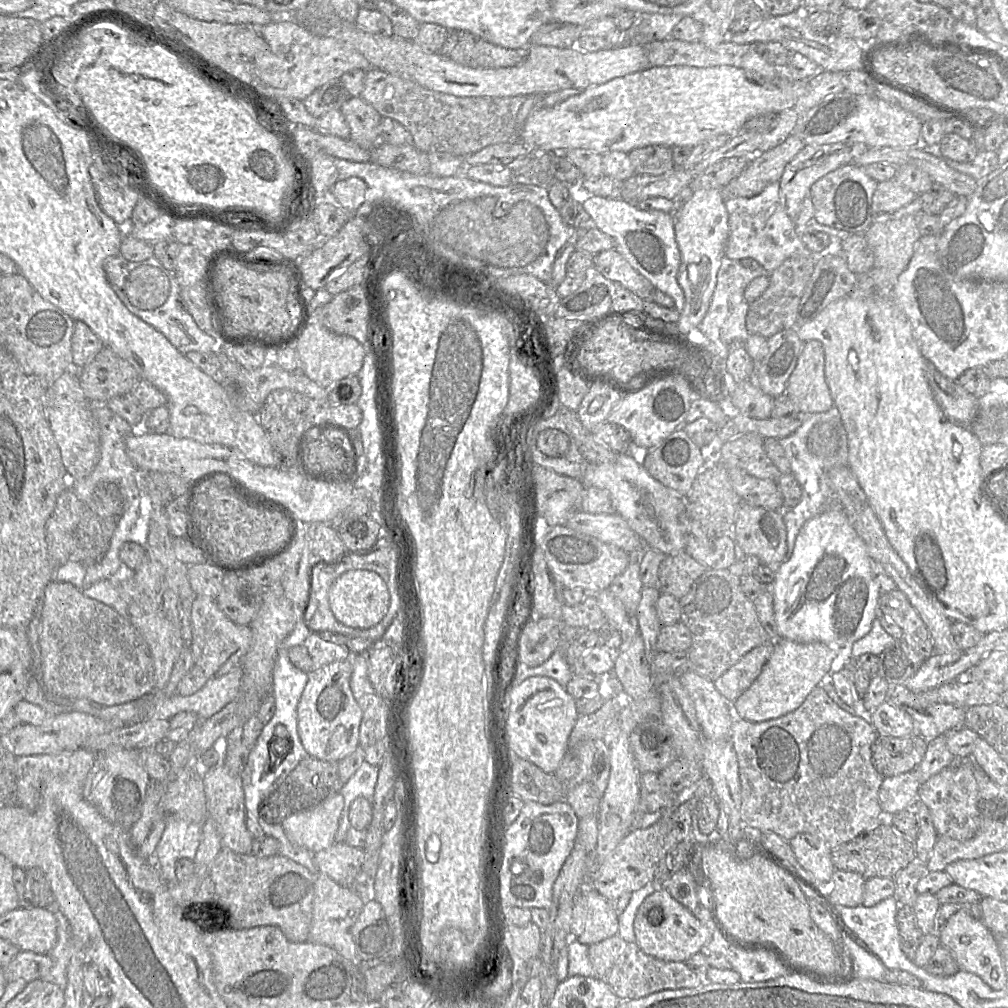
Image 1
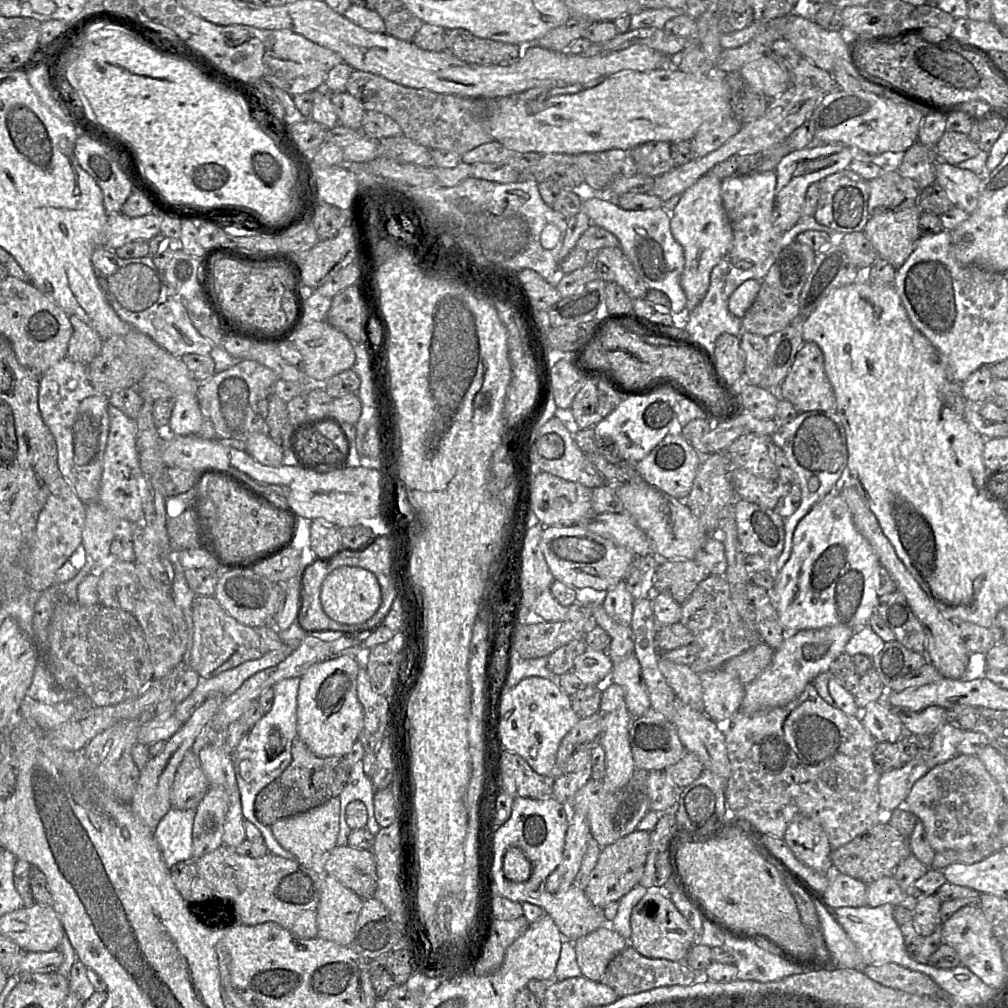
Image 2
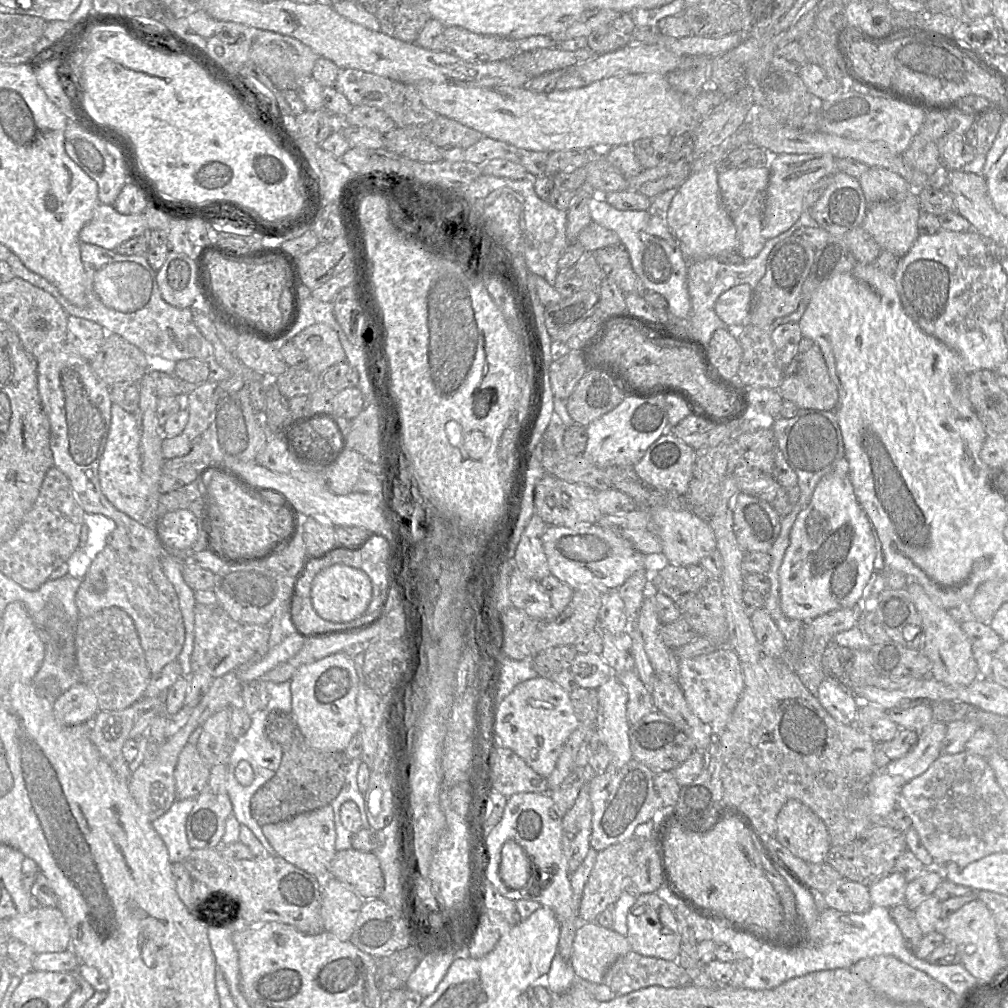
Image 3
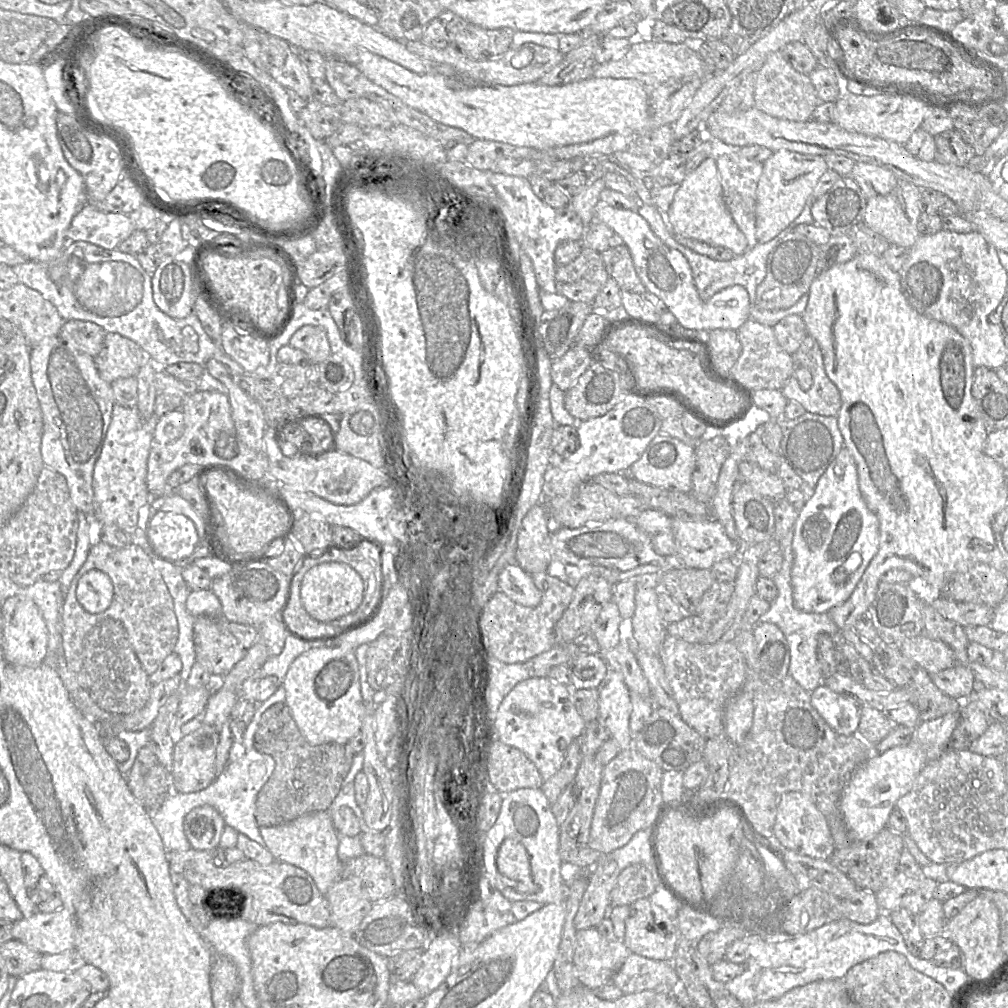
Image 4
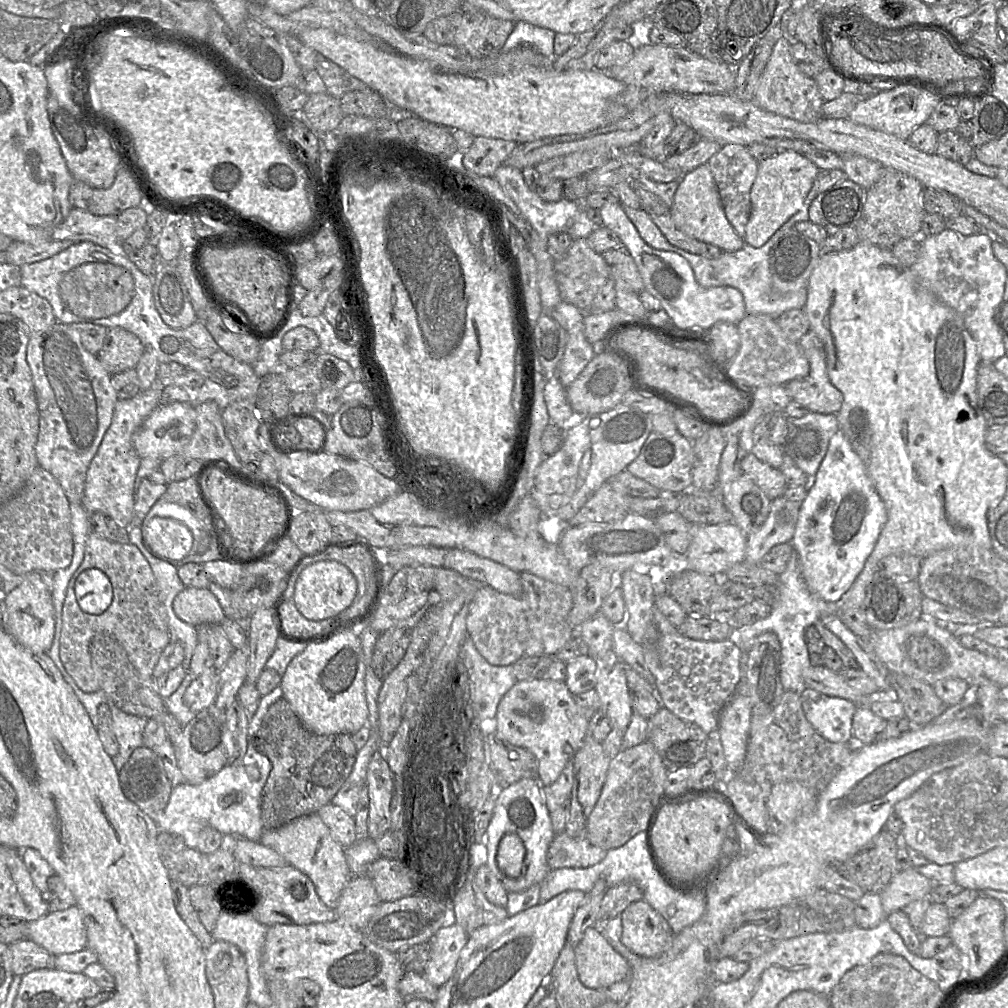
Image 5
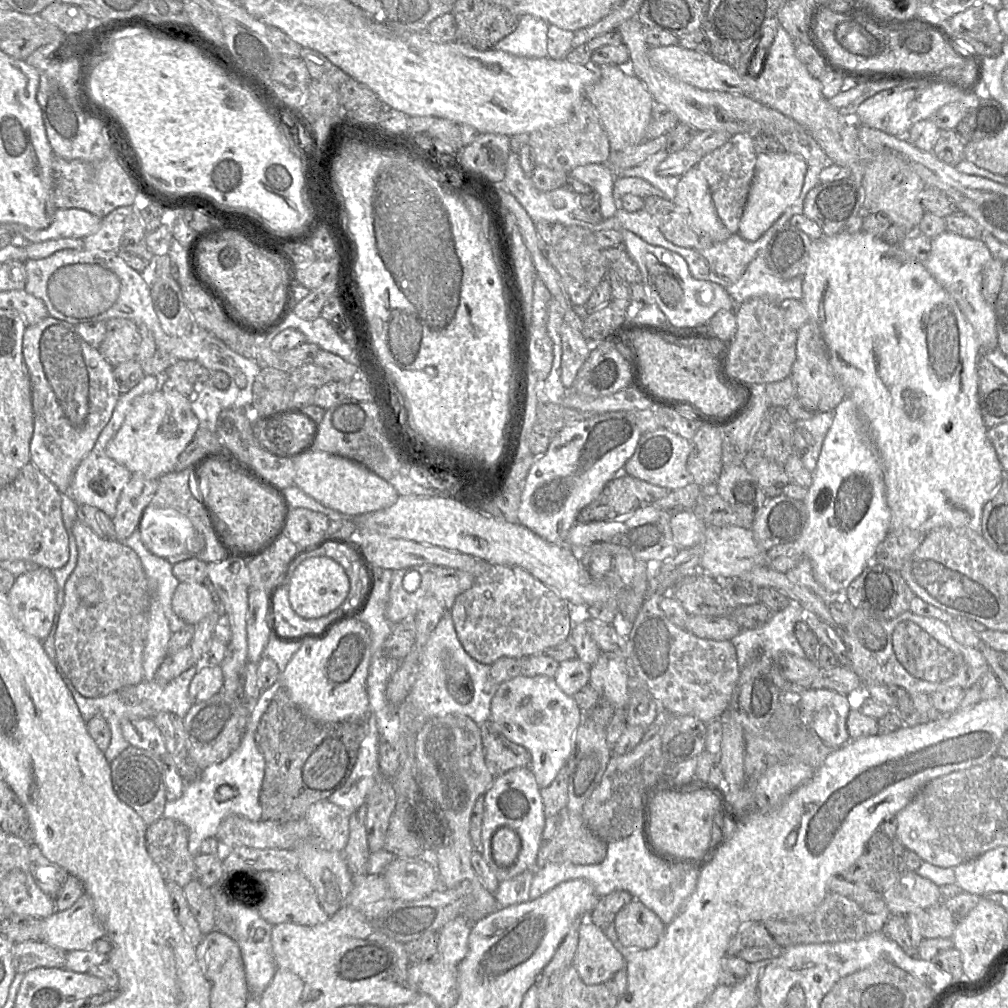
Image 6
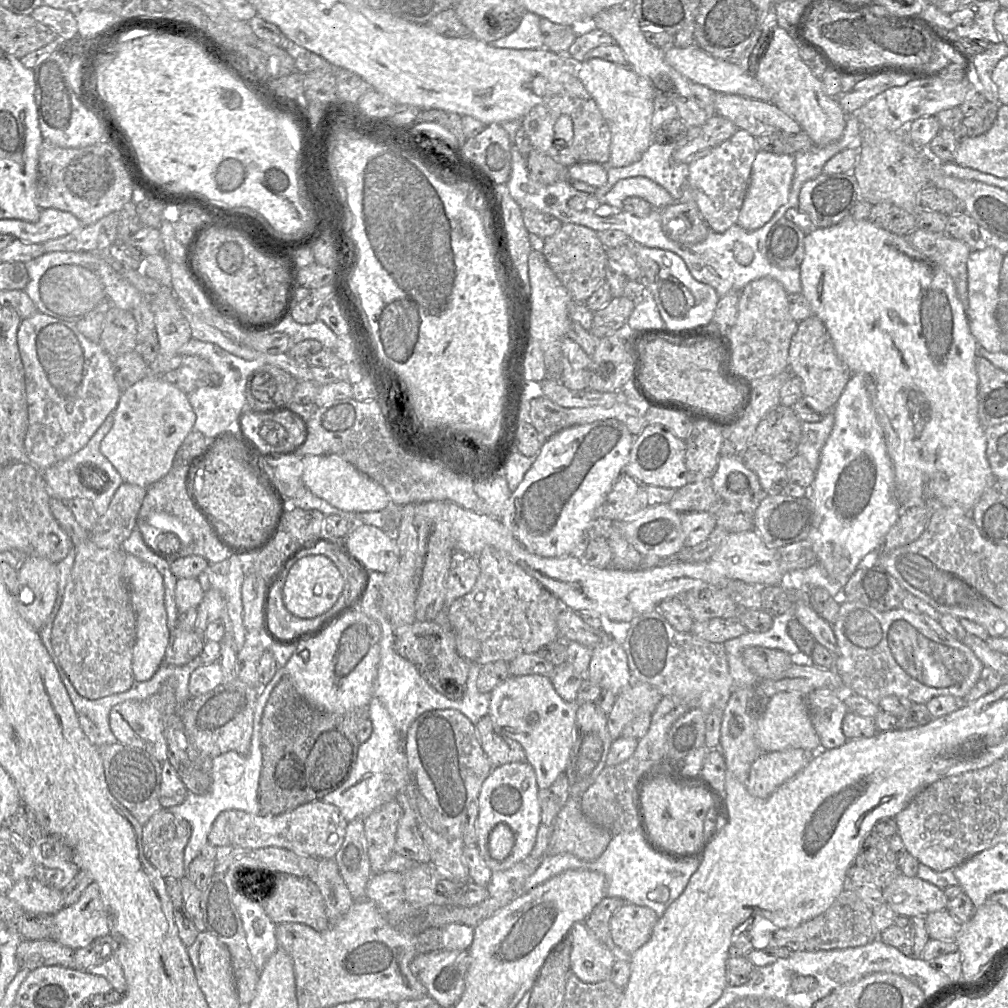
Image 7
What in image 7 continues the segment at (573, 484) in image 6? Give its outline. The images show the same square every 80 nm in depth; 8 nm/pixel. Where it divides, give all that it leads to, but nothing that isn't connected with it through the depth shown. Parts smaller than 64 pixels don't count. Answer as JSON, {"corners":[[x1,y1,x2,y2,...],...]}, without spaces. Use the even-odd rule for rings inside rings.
{"corners":[[616,419,575,425,561,430,546,440,522,482,507,500,501,521,516,540,530,553,542,557,577,554,584,549,587,532,596,521,595,512,605,501,614,482,624,472,634,436]]}

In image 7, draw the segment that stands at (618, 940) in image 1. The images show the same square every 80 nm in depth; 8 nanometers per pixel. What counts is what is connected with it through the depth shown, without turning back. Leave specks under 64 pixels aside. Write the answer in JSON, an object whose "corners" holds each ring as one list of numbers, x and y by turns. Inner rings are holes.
{"corners":[[576,922,569,931,572,948,570,972,584,983,598,983,609,979,617,958,589,931,584,922]]}

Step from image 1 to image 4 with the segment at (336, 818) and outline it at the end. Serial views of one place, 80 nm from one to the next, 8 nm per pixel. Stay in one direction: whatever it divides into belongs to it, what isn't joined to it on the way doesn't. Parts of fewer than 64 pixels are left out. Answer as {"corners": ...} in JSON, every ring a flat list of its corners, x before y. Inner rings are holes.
{"corners":[[328,811,303,815,279,826,260,827,260,834,275,860,292,864,306,871,321,894,326,895,332,884,343,876,344,864,338,857,337,831]]}

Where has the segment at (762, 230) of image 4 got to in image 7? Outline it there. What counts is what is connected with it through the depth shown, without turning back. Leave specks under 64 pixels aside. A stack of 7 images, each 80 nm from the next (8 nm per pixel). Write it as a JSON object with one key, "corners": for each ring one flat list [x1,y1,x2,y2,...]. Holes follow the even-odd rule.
{"corners":[[758,152,752,165,749,186,737,224,747,231,754,231,768,223,777,210,787,202,794,173,794,155]]}

